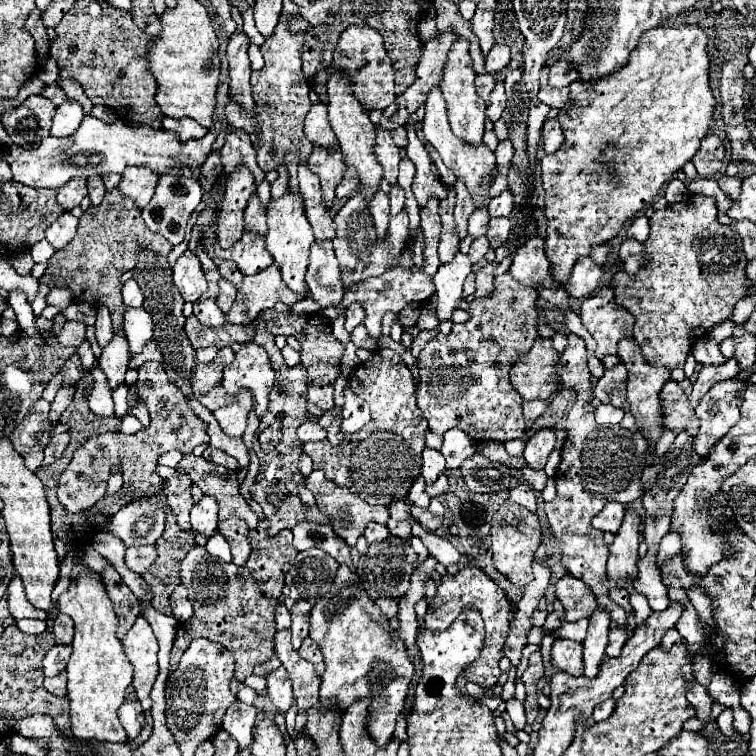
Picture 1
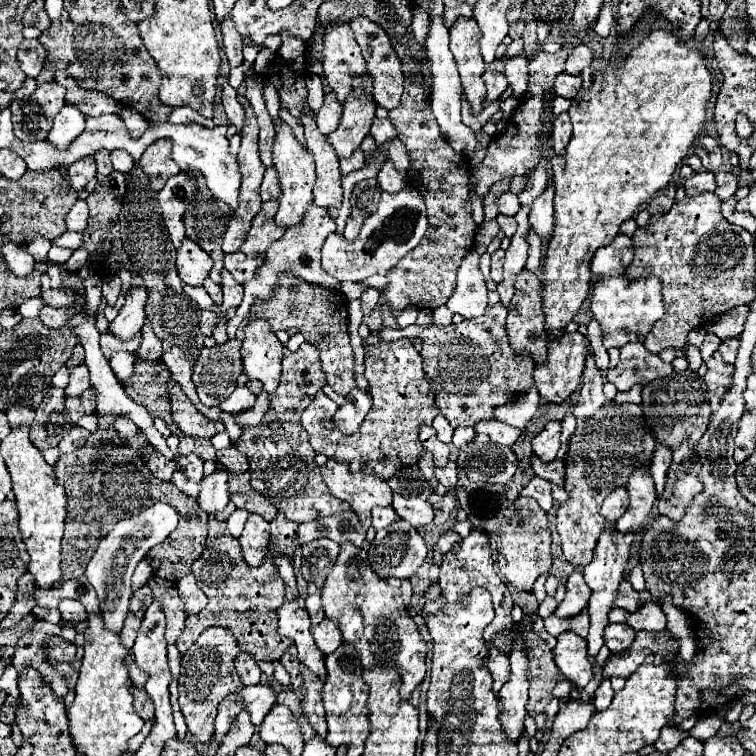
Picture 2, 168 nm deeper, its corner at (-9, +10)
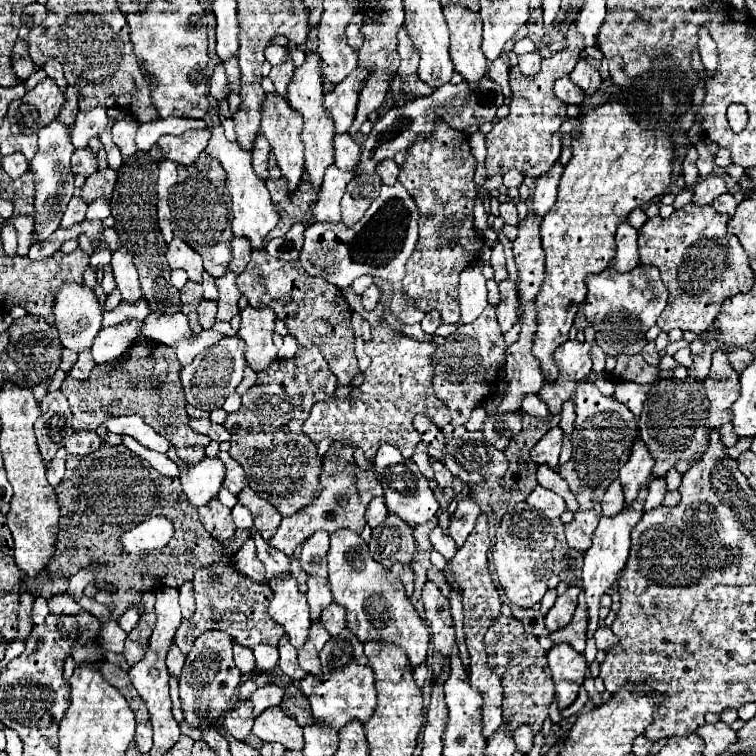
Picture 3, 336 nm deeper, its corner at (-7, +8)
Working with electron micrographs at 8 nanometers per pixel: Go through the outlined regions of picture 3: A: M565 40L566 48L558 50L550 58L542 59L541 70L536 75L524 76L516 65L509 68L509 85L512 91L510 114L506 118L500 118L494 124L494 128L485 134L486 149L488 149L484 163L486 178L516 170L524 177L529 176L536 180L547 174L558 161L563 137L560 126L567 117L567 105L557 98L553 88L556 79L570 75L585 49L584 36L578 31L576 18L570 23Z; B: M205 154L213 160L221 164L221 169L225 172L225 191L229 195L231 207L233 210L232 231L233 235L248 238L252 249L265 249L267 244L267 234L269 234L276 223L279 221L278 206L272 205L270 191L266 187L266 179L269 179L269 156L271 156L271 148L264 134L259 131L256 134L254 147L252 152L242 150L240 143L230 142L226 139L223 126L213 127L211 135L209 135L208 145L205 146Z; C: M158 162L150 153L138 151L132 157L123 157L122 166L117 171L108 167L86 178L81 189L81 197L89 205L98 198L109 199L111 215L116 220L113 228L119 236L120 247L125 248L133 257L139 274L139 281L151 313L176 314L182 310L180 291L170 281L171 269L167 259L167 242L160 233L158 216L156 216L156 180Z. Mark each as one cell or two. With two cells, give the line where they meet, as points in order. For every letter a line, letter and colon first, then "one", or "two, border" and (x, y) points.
A: one
B: two, border (251, 153), (250, 161), (253, 169), (265, 180)
C: two, border (117, 171), (114, 189), (110, 198)

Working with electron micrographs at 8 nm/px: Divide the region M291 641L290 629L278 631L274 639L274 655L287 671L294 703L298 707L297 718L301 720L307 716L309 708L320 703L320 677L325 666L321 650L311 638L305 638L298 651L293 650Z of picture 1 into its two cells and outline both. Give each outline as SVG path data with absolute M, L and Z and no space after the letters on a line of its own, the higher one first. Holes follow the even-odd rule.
M290 629L278 631L275 634L274 639L274 655L278 656L282 668L285 668L287 671L288 680L291 681L294 703L296 703L296 706L298 707L297 718L301 720L301 718L307 716L309 708L313 708L313 706L320 703L319 692L321 678L316 674L313 664L303 660L303 658L299 656L298 651L293 650L291 647L291 641L292 634L290 633Z
M307 637L303 640L298 654L303 660L313 664L317 675L320 677L323 675L323 671L325 670L323 655L320 648L315 645L315 642L311 641L311 638Z

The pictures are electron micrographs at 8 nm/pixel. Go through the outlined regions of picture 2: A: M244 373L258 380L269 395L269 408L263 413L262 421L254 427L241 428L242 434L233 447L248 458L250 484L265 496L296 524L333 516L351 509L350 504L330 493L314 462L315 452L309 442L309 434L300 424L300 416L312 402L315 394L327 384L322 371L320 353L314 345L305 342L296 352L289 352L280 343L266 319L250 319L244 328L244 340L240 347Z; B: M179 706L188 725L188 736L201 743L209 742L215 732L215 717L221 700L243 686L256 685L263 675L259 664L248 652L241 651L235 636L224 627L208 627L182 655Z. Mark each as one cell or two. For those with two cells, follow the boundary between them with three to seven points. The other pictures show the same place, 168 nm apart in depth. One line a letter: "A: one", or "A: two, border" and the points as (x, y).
A: two, border (285, 347), (282, 350), (278, 385), (269, 395)
B: two, border (241, 651), (234, 658), (233, 664), (240, 680), (245, 684)

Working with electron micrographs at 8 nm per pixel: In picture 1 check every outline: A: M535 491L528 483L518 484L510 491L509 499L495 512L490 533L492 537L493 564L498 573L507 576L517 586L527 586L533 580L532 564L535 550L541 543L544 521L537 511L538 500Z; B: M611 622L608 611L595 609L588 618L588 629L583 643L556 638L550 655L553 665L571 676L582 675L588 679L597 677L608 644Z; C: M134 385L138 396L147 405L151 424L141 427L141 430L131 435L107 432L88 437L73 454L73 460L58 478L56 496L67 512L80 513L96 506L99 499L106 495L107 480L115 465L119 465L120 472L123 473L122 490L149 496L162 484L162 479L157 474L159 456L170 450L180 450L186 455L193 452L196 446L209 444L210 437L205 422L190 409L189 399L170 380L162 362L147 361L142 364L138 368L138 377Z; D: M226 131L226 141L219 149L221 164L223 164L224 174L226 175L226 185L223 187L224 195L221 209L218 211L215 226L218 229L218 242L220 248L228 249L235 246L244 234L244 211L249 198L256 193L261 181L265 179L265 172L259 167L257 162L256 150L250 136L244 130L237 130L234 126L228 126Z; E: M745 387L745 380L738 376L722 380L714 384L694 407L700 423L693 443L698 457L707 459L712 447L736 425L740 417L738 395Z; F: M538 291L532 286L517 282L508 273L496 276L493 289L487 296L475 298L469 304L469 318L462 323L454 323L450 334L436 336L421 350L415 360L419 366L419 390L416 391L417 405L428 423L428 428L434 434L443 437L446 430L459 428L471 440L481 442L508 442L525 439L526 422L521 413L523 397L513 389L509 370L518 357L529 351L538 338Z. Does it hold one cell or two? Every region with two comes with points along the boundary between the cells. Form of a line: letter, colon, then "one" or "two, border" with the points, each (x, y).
A: two, border (509, 499), (533, 512), (537, 512)
B: two, border (582, 643), (581, 659), (582, 674)
C: one
D: two, border (225, 174), (239, 166), (246, 167), (252, 173), (255, 187)
E: one
F: one

